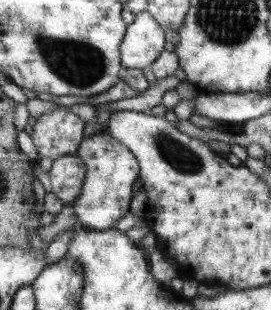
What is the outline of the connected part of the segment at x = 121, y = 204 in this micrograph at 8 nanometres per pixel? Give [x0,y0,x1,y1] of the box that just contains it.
[70,131,138,231]

